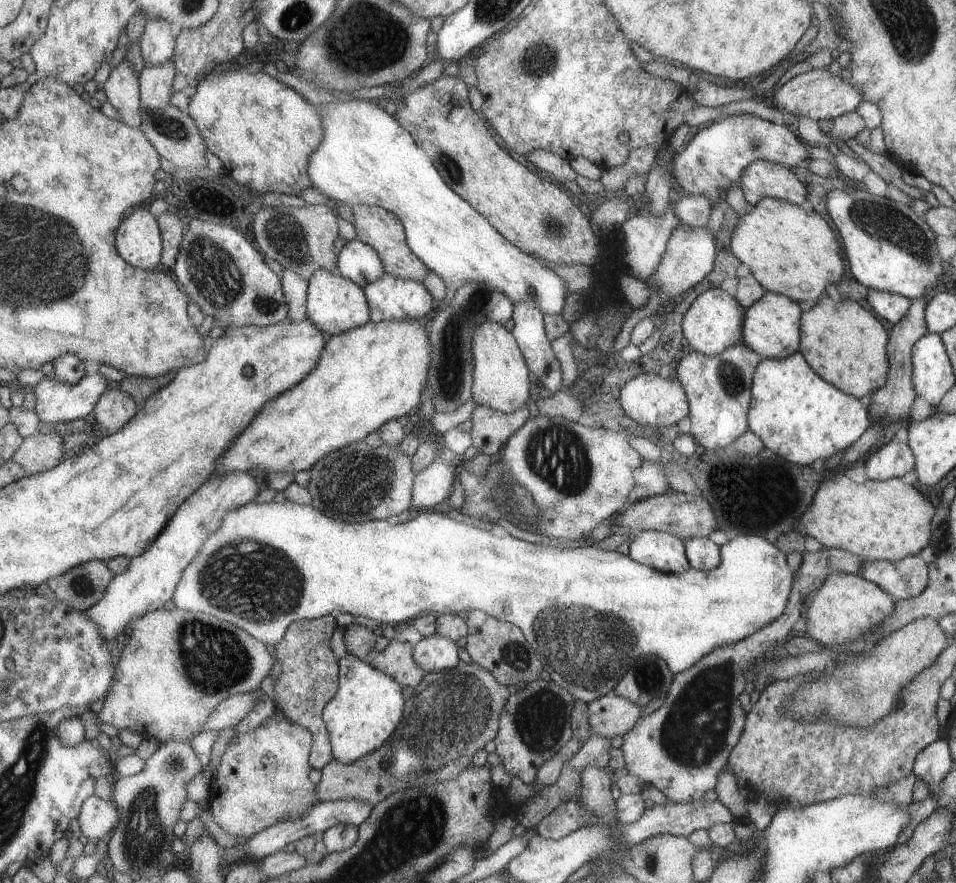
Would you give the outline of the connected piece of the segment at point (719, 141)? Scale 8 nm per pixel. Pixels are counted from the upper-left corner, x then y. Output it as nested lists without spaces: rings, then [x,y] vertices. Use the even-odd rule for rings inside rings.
[[[747,114],[729,115],[697,129],[687,146],[672,158],[671,176],[688,195],[704,196],[712,208],[723,192],[740,182],[742,171],[751,162],[765,160],[790,168],[809,160],[809,148],[801,140],[797,142],[784,125]]]

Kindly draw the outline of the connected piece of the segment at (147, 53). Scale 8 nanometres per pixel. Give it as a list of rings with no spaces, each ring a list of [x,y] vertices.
[[[162,19],[147,20],[138,45],[144,64],[161,66],[172,56],[174,39],[168,25]]]

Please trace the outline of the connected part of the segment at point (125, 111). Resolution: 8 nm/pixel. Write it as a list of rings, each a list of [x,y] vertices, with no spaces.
[[[126,58],[115,66],[111,77],[102,85],[107,102],[116,109],[120,122],[127,127],[139,127],[138,73],[131,70]]]

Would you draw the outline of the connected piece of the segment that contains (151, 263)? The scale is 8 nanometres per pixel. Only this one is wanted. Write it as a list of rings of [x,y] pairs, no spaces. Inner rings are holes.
[[[137,207],[127,214],[116,237],[118,252],[130,266],[140,270],[151,270],[159,264],[161,242],[157,220],[147,209]]]

